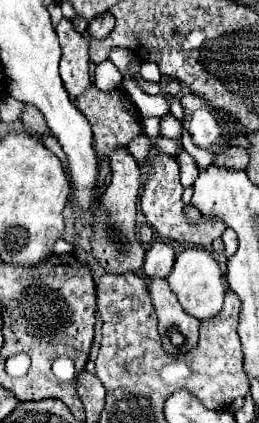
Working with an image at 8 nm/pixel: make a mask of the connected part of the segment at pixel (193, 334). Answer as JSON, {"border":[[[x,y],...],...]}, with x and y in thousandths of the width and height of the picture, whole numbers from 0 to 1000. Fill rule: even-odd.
{"border":[[[591,657],[575,671],[575,700],[591,714],[591,728],[606,738],[606,757],[614,757],[614,790],[629,804],[629,827],[660,832],[676,842],[730,832],[761,818],[768,809],[768,757],[730,747],[683,714],[683,704],[668,700],[668,690],[653,686],[653,671],[629,657]],[[676,775],[707,790],[714,809],[707,818],[668,818],[660,799],[653,799],[653,780]]]}

